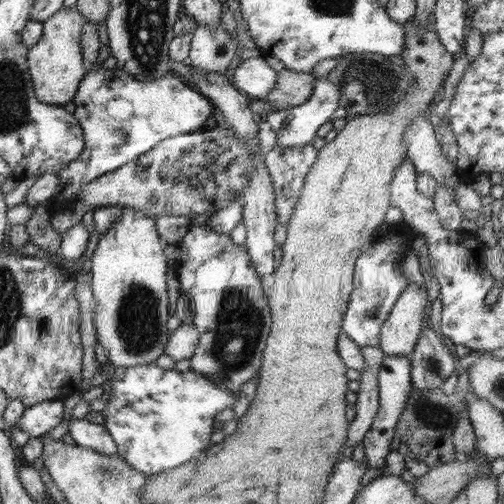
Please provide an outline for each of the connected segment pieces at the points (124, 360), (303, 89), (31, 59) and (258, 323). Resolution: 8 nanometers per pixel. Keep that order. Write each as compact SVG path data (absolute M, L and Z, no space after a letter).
M129 207L121 209L121 216L112 228L100 235L98 247L90 260L90 284L95 299L94 326L96 339L106 349L109 363L112 366L132 368L142 364L152 364L158 357L164 355L168 345L168 284L166 273L168 262L164 255L164 241L158 234L155 217L146 216L143 212Z
M284 69L276 80L275 89L264 99L273 104L272 111L305 103L311 97L317 79L312 73Z
M75 4L62 7L43 21L40 40L28 48L28 72L33 80L36 98L43 103L64 106L73 102L78 85L87 74L88 65L81 51L81 36L86 21Z
M191 225L176 245L180 248L176 278L180 281L181 295L188 297L188 306L193 315L192 324L200 333L198 347L190 358L190 369L201 372L215 383L222 383L240 394L242 385L260 370L262 351L266 347L272 325L267 296L264 296L264 282L258 277L245 245L234 244L229 235L212 232L204 225Z

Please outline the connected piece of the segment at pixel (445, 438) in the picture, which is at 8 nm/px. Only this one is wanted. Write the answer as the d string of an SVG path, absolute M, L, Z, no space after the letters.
M413 386L409 392L406 407L396 424L395 434L405 442L414 453L414 458L425 462L430 468L456 461L459 456L453 445L453 432L458 424L458 410L452 397L440 388L418 390Z

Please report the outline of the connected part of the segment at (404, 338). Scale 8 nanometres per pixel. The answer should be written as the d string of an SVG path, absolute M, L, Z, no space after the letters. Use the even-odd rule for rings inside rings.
M410 283L398 298L380 332L380 347L385 356L410 358L422 333L427 290Z

